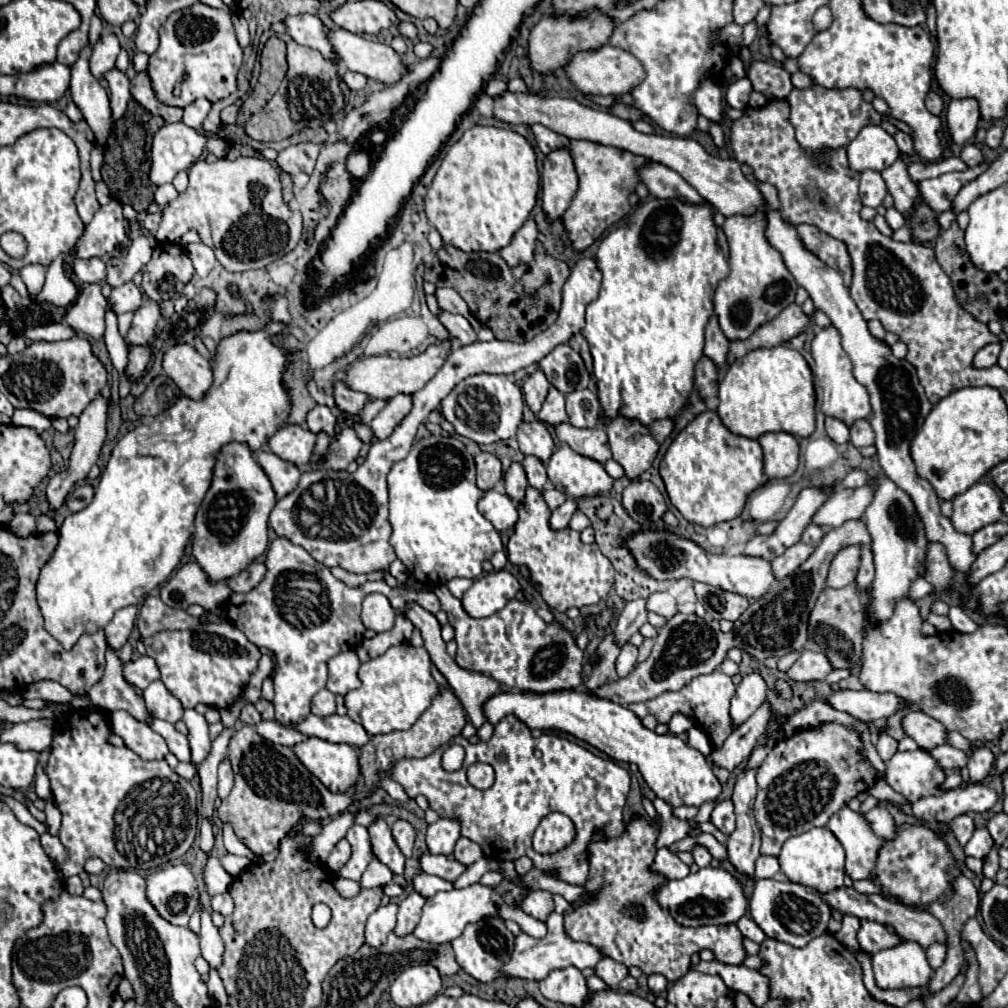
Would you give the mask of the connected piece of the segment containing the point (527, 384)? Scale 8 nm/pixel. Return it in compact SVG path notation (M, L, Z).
M542 371L532 373L524 381L522 393L524 393L524 401L526 401L526 405L530 407L532 413L538 413L540 411L546 395L548 395L548 387L550 387L550 383L548 383L548 379L546 379L546 375Z

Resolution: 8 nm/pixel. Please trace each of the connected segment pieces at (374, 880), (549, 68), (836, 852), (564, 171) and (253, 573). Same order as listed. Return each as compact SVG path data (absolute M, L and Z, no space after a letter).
M374 859L374 861L368 865L368 869L364 871L360 883L362 883L362 887L366 887L366 889L368 889L368 887L384 887L384 885L388 885L388 883L392 881L392 877L394 877L394 873L392 873L386 865L382 865L382 861Z
M600 11L590 13L586 19L580 21L570 21L568 17L554 17L554 15L544 15L540 23L532 29L530 39L528 39L528 59L530 67L538 73L552 75L558 69L566 67L566 61L574 57L574 53L586 51L586 49L600 49L602 45L608 43L612 31L614 31L614 21Z
M826 827L810 829L802 835L790 837L790 841L784 843L782 853L778 855L780 861L780 873L788 877L794 883L806 885L818 893L830 893L830 889L842 887L844 879L844 849L840 841L834 837L834 833Z
M566 149L546 155L542 165L542 211L546 221L562 219L574 193L578 189L578 177L572 157Z
M250 563L242 573L238 573L238 577L230 577L226 579L224 583L232 589L232 591L238 591L238 593L248 593L250 589L254 589L262 577L266 573L266 567L262 563Z

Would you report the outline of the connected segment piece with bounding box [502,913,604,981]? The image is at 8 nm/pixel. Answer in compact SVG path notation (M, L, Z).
M552 913L546 921L548 925L548 935L544 939L534 939L530 935L518 935L516 937L516 947L512 953L512 959L502 967L502 975L512 975L512 977L520 977L520 979L544 979L552 969L566 969L570 965L578 967L578 969L586 969L586 967L594 967L604 953L600 953L600 949L596 945L584 943L584 941L570 941L570 937L566 937L566 929L564 929L564 919L558 913Z

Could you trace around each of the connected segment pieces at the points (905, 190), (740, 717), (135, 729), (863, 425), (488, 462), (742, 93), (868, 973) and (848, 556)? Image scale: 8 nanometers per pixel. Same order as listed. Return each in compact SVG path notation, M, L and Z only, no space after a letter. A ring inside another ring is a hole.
M902 157L894 161L888 169L882 171L882 179L886 181L888 193L894 197L894 207L906 217L910 217L910 209L914 209L914 201L918 199L918 187L908 175L908 165Z
M758 673L746 675L742 683L736 687L736 693L732 697L730 705L730 721L734 721L734 729L742 725L756 709L764 703L766 697L766 683Z
M114 711L114 713L110 713L108 721L110 721L112 733L118 735L118 737L122 737L124 745L128 749L132 749L144 761L164 759L164 755L168 753L166 741L160 735L154 735L148 729L148 725L136 721L126 711ZM148 733L152 733L152 735L148 735Z
M858 419L852 427L850 427L850 443L854 447L868 447L868 445L874 445L874 431L870 427L868 421L864 419Z
M478 453L474 455L474 461L476 461L476 485L482 491L492 489L494 483L502 479L502 465L498 457L492 453Z
M742 77L742 79L738 79L738 81L734 81L734 83L728 85L728 89L726 89L726 101L734 109L746 109L750 93L752 93L750 79Z
M858 951L858 953L856 953L856 957L858 957L858 961L860 961L862 969L864 969L864 985L866 985L866 989L870 991L870 995L872 995L874 999L884 1001L884 1003L894 1005L894 1007L904 1007L906 1003L910 1003L910 1001L912 1001L912 999L916 999L916 997L926 999L926 997L930 997L930 995L932 995L932 993L930 993L930 989L926 989L926 987L884 991L884 989L880 989L880 987L876 985L876 981L874 981L874 975L872 975L872 965L870 965L870 957L868 957L868 955L864 955L862 951Z
M858 545L840 549L836 557L832 559L826 585L834 589L850 585L858 573L858 565L860 565L860 547Z

